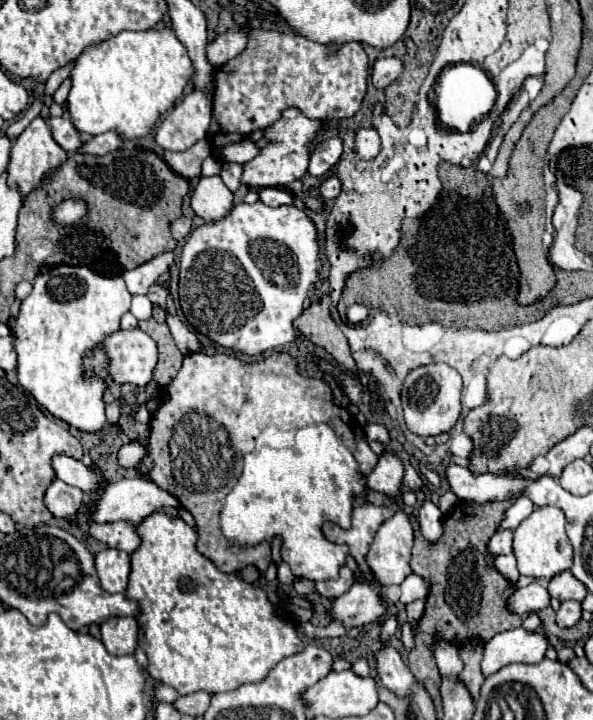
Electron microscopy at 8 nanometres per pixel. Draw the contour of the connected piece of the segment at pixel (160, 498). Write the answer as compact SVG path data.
M137 477L137 479L121 479L117 483L109 483L101 495L97 497L95 505L89 511L89 521L93 523L111 523L111 521L129 521L133 525L139 525L145 517L149 517L151 513L155 513L159 507L169 505L169 507L177 507L179 501L167 493L165 489L157 487L153 481L145 479L145 477Z

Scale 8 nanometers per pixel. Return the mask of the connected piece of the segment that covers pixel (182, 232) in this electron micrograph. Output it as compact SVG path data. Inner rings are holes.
M181 217L181 219L177 219L177 221L173 221L171 223L171 235L173 235L173 239L185 239L189 233L191 233L191 221L189 219L185 219L185 217Z

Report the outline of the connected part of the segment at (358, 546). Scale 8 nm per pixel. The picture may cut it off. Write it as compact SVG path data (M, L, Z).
M391 501L391 505L385 505L385 507L363 503L363 505L355 505L351 511L351 529L345 531L345 543L349 545L349 553L355 557L357 569L363 573L365 579L371 579L371 571L365 561L369 545L379 525L385 519L393 517L397 511L399 511L399 505L395 501Z

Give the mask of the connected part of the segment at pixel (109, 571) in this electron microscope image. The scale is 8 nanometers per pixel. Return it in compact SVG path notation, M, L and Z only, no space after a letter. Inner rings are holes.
M103 549L95 557L101 587L107 593L125 593L131 573L131 555L119 549Z

